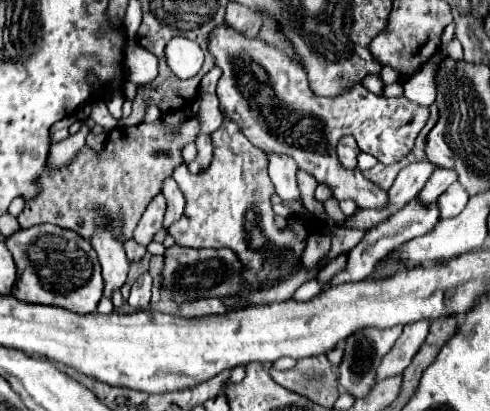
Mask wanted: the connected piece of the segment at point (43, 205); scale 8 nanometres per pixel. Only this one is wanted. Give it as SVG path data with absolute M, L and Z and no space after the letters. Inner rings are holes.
M189 118L181 128L179 134L167 134L161 128L161 122L155 124L137 124L137 126L117 126L109 132L105 148L99 156L87 146L83 146L77 156L69 162L69 166L51 168L45 164L45 170L37 182L41 188L37 198L31 198L23 212L17 216L21 228L29 228L41 222L51 222L57 226L79 230L81 236L89 240L93 234L93 210L105 210L109 218L113 218L117 238L127 240L133 238L133 232L145 212L145 206L153 198L153 194L161 192L161 184L167 176L171 176L173 168L183 162L181 148L191 144L199 134L199 122ZM117 216L123 216L125 230L117 228Z

